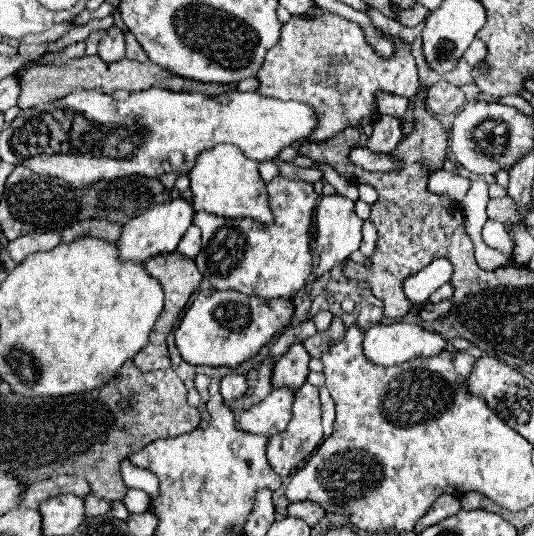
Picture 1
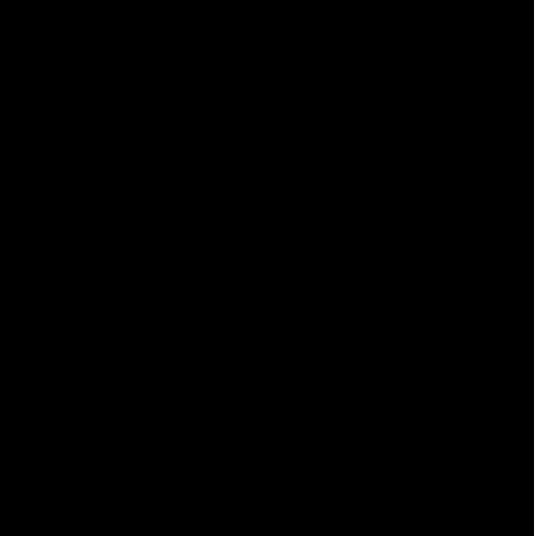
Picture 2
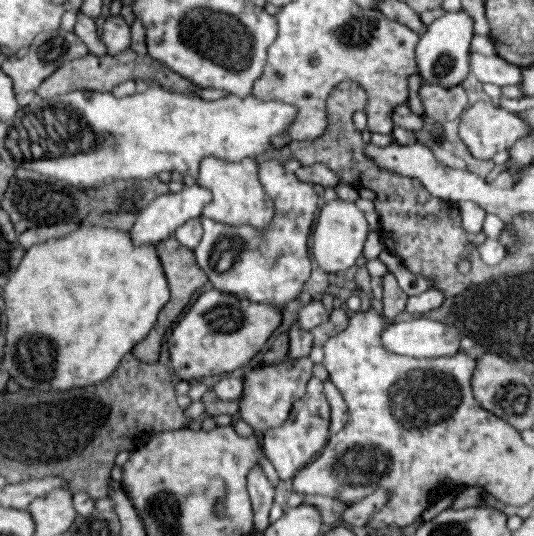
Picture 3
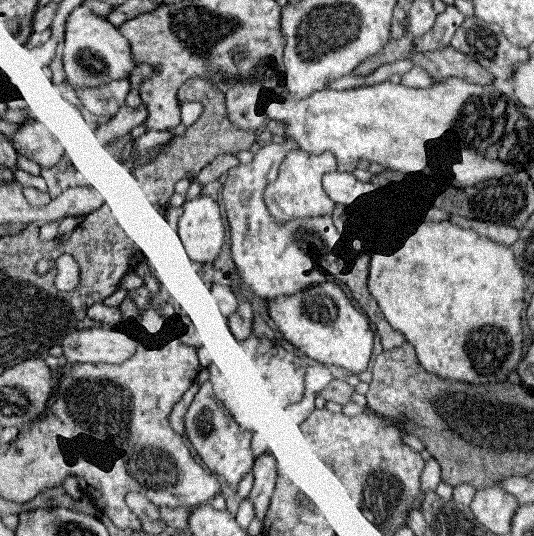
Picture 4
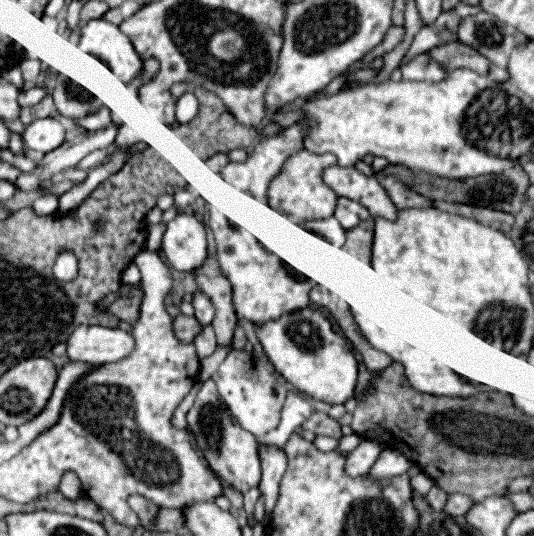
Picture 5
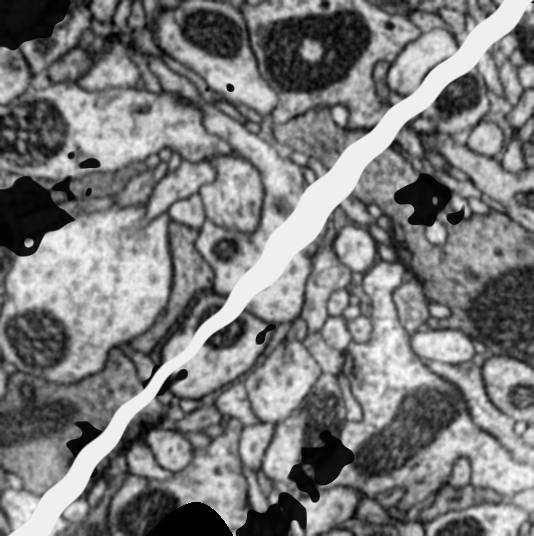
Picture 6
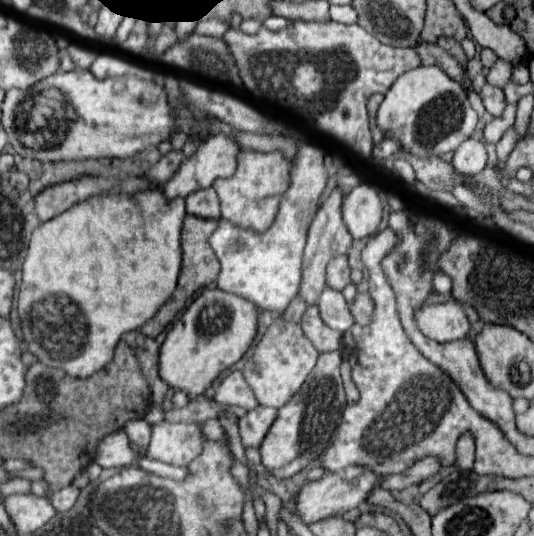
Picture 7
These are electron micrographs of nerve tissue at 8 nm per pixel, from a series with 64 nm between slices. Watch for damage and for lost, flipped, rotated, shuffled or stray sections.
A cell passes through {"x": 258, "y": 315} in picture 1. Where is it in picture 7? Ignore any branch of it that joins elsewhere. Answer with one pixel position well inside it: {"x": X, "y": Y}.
{"x": 219, "y": 329}

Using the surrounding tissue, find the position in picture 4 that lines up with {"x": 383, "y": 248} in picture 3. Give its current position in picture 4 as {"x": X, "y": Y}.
{"x": 141, "y": 263}

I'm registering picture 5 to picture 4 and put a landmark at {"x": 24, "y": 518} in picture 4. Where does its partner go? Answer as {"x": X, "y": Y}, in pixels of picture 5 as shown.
{"x": 22, "y": 524}

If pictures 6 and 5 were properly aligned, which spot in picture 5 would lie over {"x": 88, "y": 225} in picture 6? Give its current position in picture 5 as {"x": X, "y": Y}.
{"x": 444, "y": 219}

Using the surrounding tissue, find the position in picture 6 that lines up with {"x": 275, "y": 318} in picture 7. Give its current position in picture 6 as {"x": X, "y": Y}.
{"x": 281, "y": 334}

